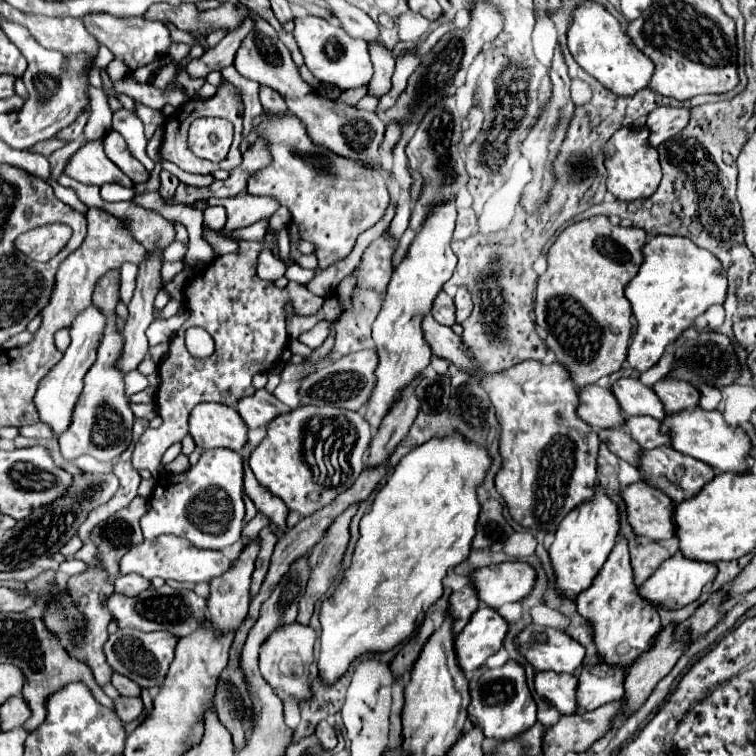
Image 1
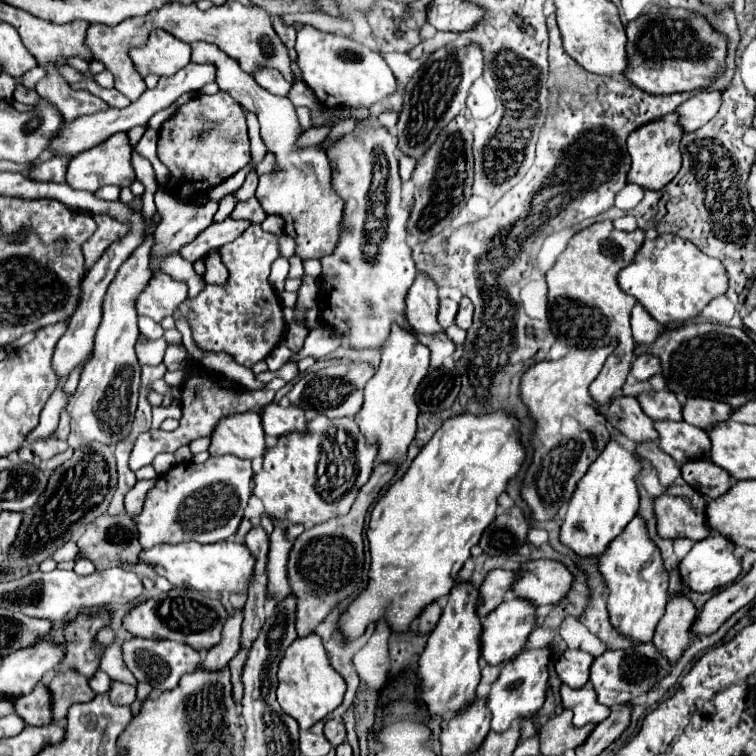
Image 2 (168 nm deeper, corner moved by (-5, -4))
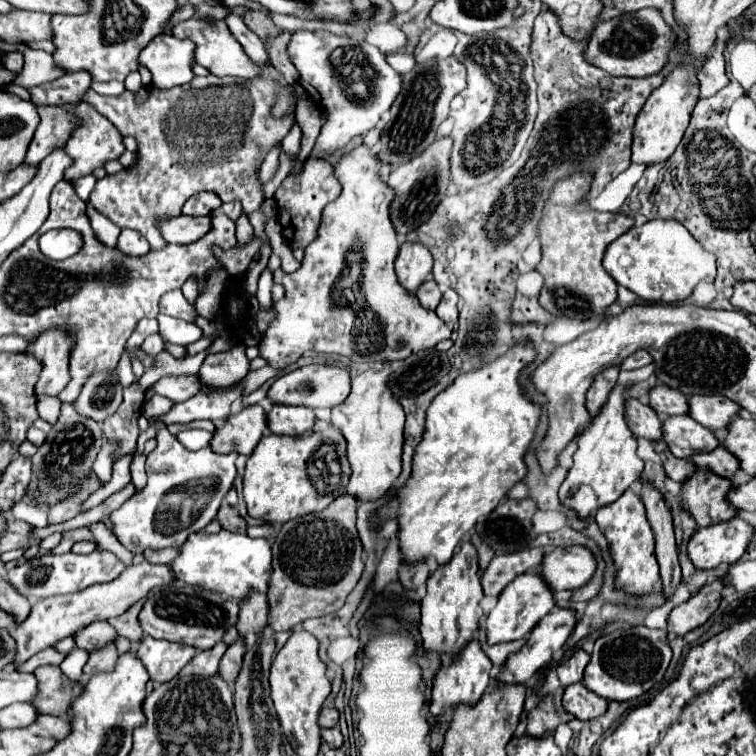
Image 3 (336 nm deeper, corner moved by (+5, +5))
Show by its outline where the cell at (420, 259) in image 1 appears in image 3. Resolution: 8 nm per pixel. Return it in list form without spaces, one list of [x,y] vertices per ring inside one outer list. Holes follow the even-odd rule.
[[[384,363],[382,371],[368,369],[366,373],[356,375],[356,379],[352,381],[350,395],[342,405],[332,409],[330,417],[330,423],[348,441],[348,461],[352,467],[352,475],[346,493],[360,503],[384,497],[400,475],[400,457],[404,443],[404,409],[396,399],[392,399],[392,393],[386,387],[390,371],[390,363]]]

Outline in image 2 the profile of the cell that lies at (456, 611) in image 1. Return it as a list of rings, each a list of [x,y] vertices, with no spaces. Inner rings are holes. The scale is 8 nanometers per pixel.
[[[492,570],[484,578],[482,586],[478,588],[480,596],[478,596],[476,612],[480,618],[488,616],[504,600],[504,596],[510,592],[510,586],[514,584],[516,578],[518,578],[518,572],[514,570]]]

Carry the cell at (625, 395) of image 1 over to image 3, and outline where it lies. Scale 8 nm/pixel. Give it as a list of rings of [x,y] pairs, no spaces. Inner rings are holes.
[[[656,385],[650,391],[650,407],[658,415],[686,415],[690,409],[688,397],[666,385]]]

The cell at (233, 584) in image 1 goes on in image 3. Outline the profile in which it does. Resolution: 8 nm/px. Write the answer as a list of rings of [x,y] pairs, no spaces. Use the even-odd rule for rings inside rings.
[[[218,643],[216,647],[212,647],[210,651],[198,651],[198,655],[194,655],[194,659],[188,663],[188,667],[182,671],[184,673],[192,673],[192,675],[204,675],[204,677],[212,677],[218,673],[218,663],[222,659],[226,651],[224,643]]]

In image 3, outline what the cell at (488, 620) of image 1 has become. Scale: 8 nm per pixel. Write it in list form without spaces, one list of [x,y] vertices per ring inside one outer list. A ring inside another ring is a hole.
[[[530,571],[530,573],[522,573],[518,575],[518,579],[514,579],[506,591],[502,591],[502,595],[498,597],[496,607],[490,611],[488,619],[486,619],[486,635],[488,635],[488,643],[502,643],[502,641],[516,641],[526,637],[536,623],[548,615],[552,609],[556,607],[556,599],[554,599],[554,591],[544,583],[544,579],[538,575],[538,571]]]

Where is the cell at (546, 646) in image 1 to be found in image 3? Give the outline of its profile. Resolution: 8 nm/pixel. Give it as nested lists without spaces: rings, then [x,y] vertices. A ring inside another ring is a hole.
[[[578,649],[568,661],[562,661],[556,667],[556,673],[560,677],[560,683],[564,687],[568,687],[572,683],[580,683],[582,681],[582,675],[584,675],[584,667],[588,665],[588,661],[590,661],[590,655],[584,649]]]

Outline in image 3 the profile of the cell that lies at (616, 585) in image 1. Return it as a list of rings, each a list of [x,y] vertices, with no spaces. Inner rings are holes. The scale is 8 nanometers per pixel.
[[[626,489],[624,495],[620,495],[620,499],[596,511],[596,521],[612,549],[612,557],[616,563],[616,587],[632,595],[654,591],[654,583],[660,575],[658,575],[658,561],[654,555],[654,533],[646,519],[642,499],[632,489]]]

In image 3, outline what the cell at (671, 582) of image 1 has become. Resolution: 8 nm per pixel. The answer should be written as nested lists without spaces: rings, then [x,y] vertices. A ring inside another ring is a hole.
[[[734,517],[726,523],[698,529],[688,543],[688,553],[698,569],[714,569],[722,563],[736,563],[752,537],[754,527],[740,517]]]

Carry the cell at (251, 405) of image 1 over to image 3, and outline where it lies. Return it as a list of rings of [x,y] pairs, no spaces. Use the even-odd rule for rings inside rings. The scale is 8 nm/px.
[[[274,405],[268,413],[268,429],[276,435],[302,435],[316,423],[316,415],[308,407]]]

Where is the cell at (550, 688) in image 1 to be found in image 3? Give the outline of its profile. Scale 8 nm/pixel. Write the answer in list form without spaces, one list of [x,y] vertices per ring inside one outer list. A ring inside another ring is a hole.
[[[582,683],[570,685],[564,691],[562,705],[568,713],[572,713],[580,721],[590,721],[606,713],[608,709],[608,699],[602,699],[600,695],[594,695],[588,691]]]

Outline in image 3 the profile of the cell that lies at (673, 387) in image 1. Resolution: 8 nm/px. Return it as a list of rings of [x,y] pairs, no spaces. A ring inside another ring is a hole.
[[[694,395],[690,397],[690,417],[710,427],[712,431],[724,431],[732,419],[740,413],[738,405],[720,395]]]

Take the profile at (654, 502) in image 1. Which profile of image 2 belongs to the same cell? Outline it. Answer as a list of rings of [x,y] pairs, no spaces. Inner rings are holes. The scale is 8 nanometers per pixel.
[[[672,484],[656,496],[654,516],[660,538],[702,540],[710,534],[704,528],[704,498],[688,484]]]

